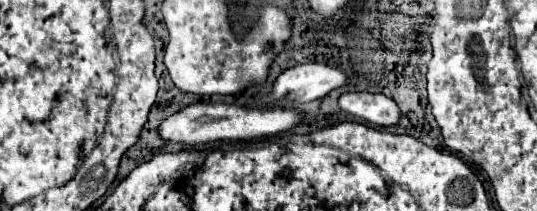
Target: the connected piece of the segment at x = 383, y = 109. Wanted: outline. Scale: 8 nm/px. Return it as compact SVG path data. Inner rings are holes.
M345 93L339 97L339 107L355 117L361 117L381 127L399 125L401 119L397 103L381 93Z

